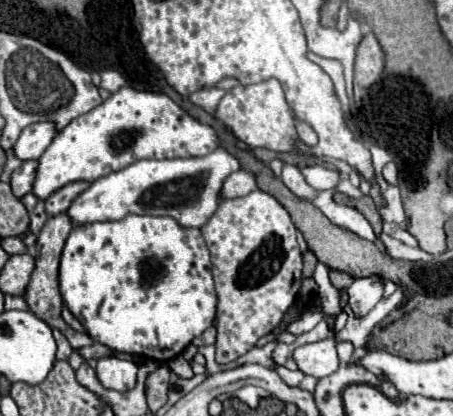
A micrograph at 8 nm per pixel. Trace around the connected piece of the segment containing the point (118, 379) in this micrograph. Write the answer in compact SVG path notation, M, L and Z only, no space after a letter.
M114 356L100 358L96 366L98 380L104 384L104 388L118 392L132 390L132 386L136 386L136 372L138 372L138 364L128 360L118 360Z

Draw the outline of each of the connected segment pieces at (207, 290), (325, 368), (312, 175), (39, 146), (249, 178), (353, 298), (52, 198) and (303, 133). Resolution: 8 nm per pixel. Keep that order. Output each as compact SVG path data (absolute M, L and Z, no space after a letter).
M128 214L128 218L122 218L120 222L92 222L92 226L74 226L60 258L60 274L58 274L60 294L68 310L82 322L82 326L88 330L90 338L98 344L104 344L116 352L126 352L134 356L142 356L156 362L170 362L178 354L184 352L184 348L192 342L194 336L200 336L206 328L214 324L216 318L216 290L214 280L210 274L210 254L204 244L202 232L198 228L184 228L174 218L168 216L140 216L140 214Z
M320 340L320 342L298 346L292 352L292 360L296 362L300 372L314 376L318 380L338 370L338 356L334 340Z
M304 166L304 168L300 168L300 172L308 180L308 184L314 186L316 190L330 190L330 188L338 186L338 182L340 182L340 172L324 168L324 166Z
M38 122L28 126L20 138L14 144L14 154L18 160L26 162L26 160L38 160L42 156L42 152L50 146L52 138L56 136L56 130L50 122Z
M238 170L224 180L224 186L220 188L220 198L240 198L250 194L252 190L256 190L254 176L250 172Z
M372 274L372 278L356 278L348 288L348 304L356 314L370 312L382 298L384 278L380 274Z
M70 182L68 186L64 186L64 188L56 190L54 194L50 194L48 200L46 200L46 212L48 212L48 216L56 216L56 214L66 212L68 206L70 206L70 202L80 192L84 192L88 186L90 186L88 182Z
M294 118L294 124L300 140L304 140L306 144L316 144L316 132L312 130L312 126L308 126L308 122L300 122L298 118Z

